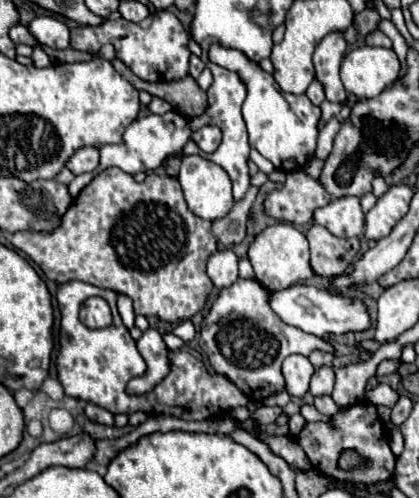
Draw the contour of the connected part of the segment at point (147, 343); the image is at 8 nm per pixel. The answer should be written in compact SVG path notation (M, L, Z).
M153 328L145 330L143 336L137 340L137 348L147 362L147 374L141 378L135 378L127 386L129 394L149 392L169 372L169 358L167 358L169 352L167 352L167 346L157 330L153 330Z

